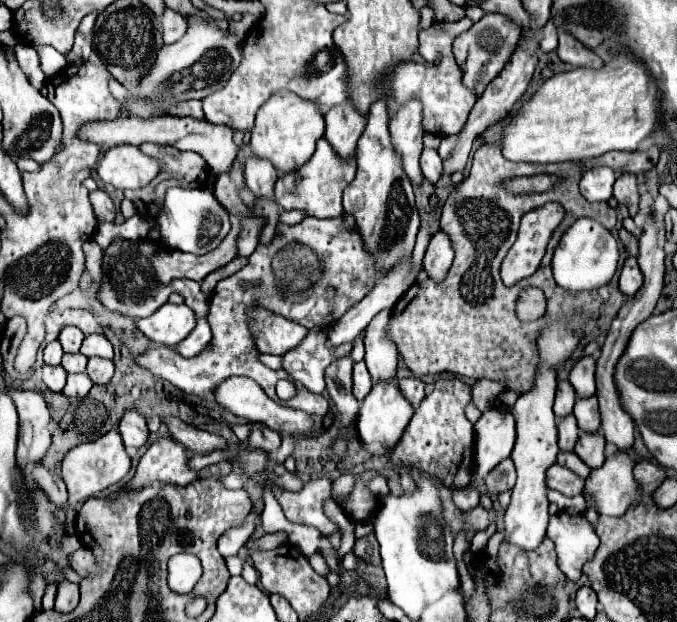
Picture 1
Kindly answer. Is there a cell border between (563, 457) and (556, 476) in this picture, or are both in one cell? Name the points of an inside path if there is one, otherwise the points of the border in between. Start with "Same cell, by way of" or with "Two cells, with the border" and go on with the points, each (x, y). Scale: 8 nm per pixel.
Two cells, with the border (557, 463), (560, 464), (560, 466), (568, 468), (568, 470), (571, 470), (572, 472), (574, 472), (575, 475), (580, 476), (580, 478), (585, 479)

